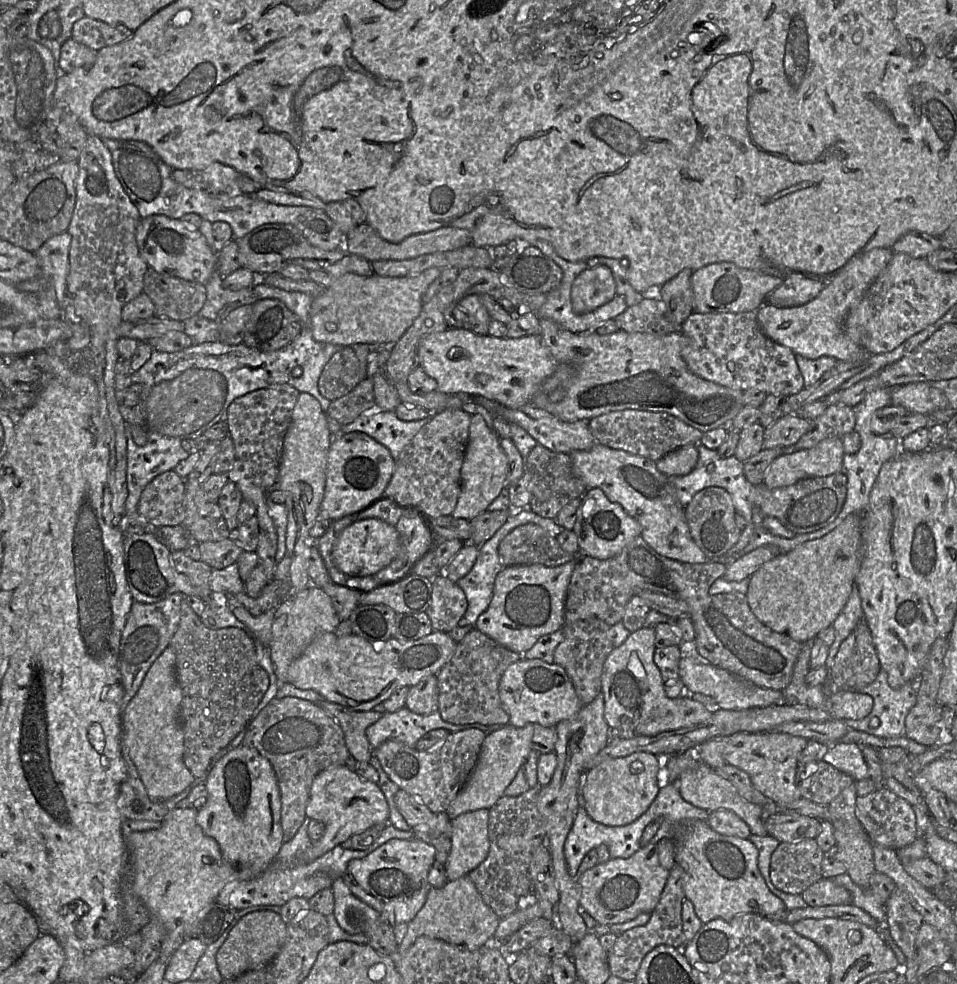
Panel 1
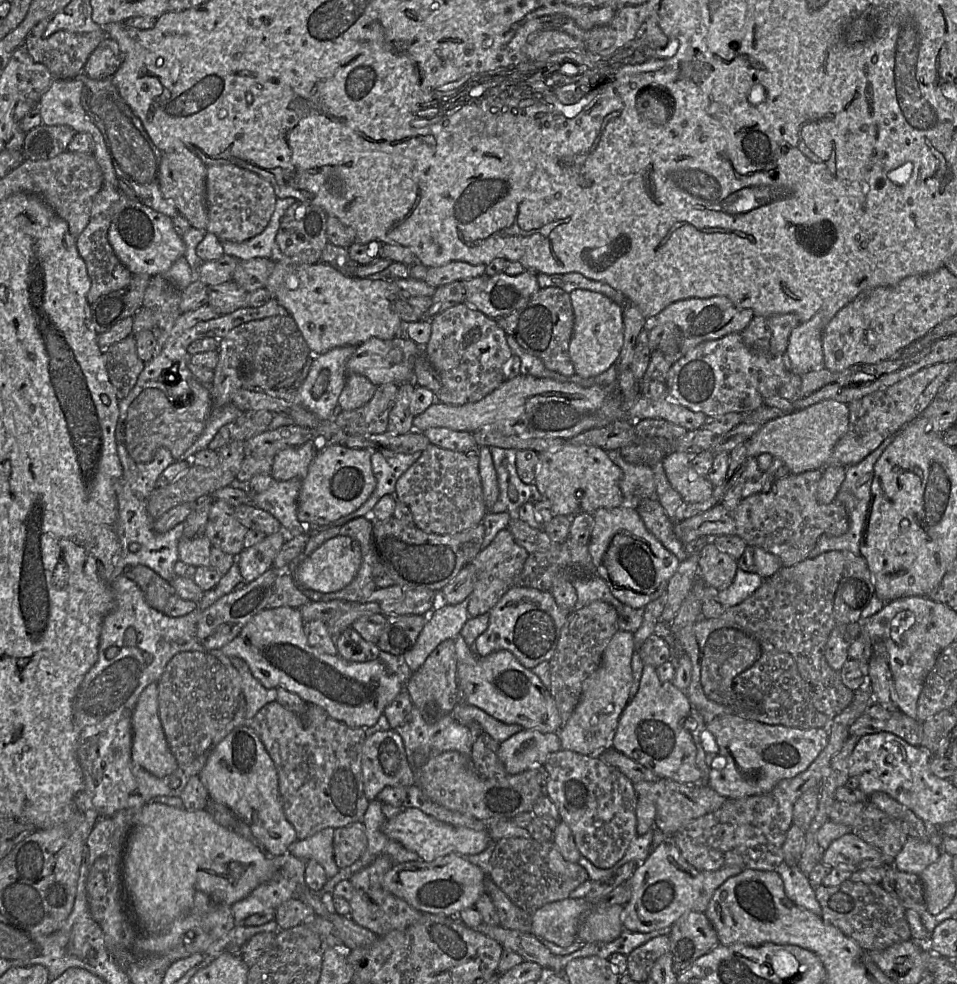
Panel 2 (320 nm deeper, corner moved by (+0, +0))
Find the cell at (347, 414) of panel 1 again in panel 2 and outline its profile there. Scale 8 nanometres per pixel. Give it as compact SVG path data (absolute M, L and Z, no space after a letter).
M384 383L377 386L369 402L357 409L342 411L335 417L336 424L348 435L386 432L389 414L395 405L399 385Z

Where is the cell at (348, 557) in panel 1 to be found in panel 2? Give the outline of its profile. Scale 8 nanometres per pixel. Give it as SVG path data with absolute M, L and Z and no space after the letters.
M338 535L314 550L295 569L292 577L297 586L331 593L345 588L356 576L362 562L360 545L348 536Z

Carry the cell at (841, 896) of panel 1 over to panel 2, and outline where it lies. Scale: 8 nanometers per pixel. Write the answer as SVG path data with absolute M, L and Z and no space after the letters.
M849 879L833 887L826 887L822 884L815 888L814 892L821 906L823 921L839 929L866 951L884 950L894 944L912 939L911 930L905 916L906 909L898 899L883 889L880 884L854 883Z

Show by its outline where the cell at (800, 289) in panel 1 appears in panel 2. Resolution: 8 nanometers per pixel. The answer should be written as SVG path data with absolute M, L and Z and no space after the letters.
M792 313L755 316L741 336L752 350L785 357L789 336L798 324L798 317Z

